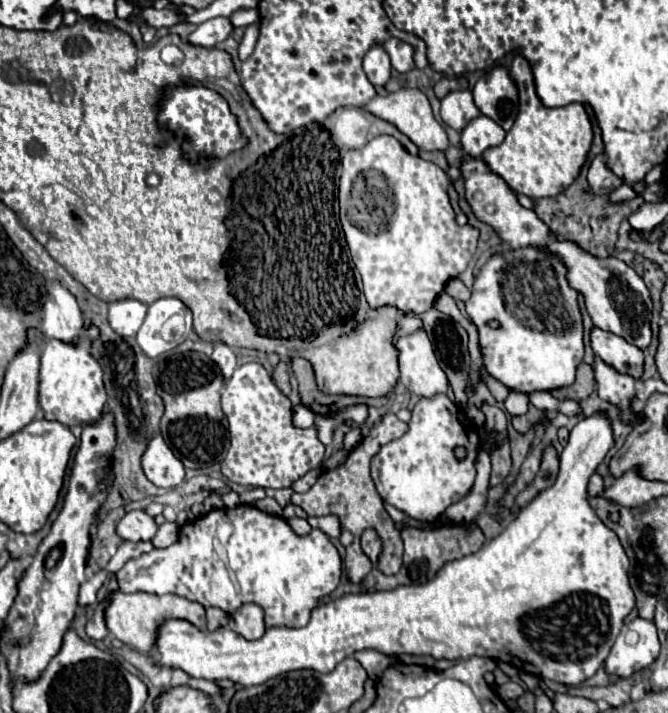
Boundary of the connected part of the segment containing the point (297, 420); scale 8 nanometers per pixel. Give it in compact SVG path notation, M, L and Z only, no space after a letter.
M294 406L292 408L292 426L296 428L310 428L314 426L314 412L308 410L306 406Z

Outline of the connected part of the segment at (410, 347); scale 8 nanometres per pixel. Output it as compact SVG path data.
M416 330L410 336L396 340L396 350L400 352L400 382L416 396L434 396L446 392L448 378L438 366L434 348L428 340L426 330Z

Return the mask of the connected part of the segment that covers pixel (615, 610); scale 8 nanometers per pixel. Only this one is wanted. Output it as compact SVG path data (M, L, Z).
M604 410L582 418L572 430L568 444L560 454L560 472L552 488L542 490L518 518L510 522L486 548L476 554L448 562L434 580L420 586L398 586L388 592L346 594L330 604L320 604L304 628L268 628L260 640L248 642L230 628L216 632L198 630L186 620L168 620L156 642L154 658L162 666L182 668L194 678L228 678L240 686L264 684L278 674L310 668L332 672L338 662L356 650L374 648L388 656L418 654L436 660L458 660L486 656L512 664L528 674L548 678L560 684L578 686L592 678L608 658L624 618L634 608L634 592L628 584L628 556L616 534L602 524L588 504L586 486L610 448L616 444L612 420Z

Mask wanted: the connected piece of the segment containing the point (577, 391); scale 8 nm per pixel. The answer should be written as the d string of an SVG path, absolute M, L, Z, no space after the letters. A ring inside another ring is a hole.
M580 364L578 370L576 370L576 380L572 386L568 386L568 396L572 400L584 400L592 394L594 390L594 372L592 372L592 366L588 364Z

